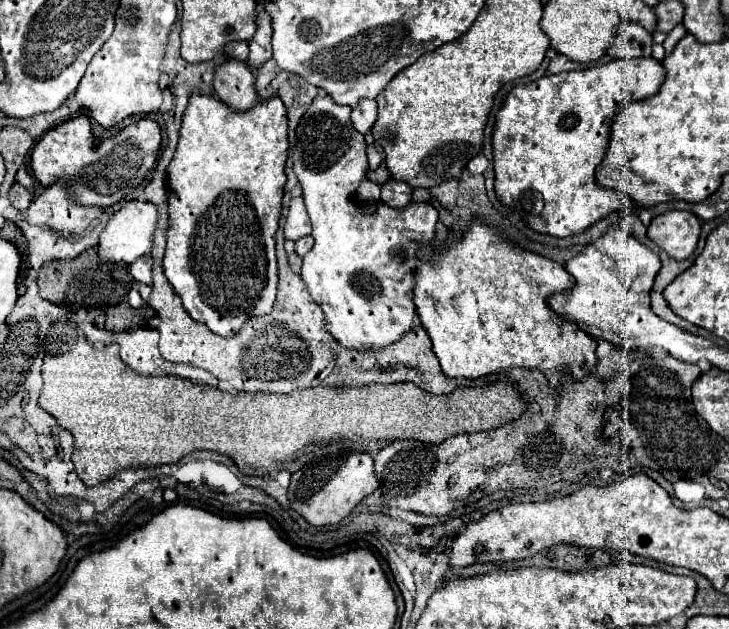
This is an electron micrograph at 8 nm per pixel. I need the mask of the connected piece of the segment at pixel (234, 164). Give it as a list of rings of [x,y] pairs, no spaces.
[[[193,94],[189,98],[189,106],[183,116],[181,124],[181,138],[177,152],[167,168],[169,172],[169,188],[171,188],[171,198],[169,198],[169,230],[167,230],[167,248],[165,248],[165,258],[163,258],[163,270],[167,280],[171,282],[175,294],[181,298],[183,308],[189,312],[189,316],[197,322],[203,322],[209,326],[211,332],[231,338],[243,322],[269,314],[275,302],[275,292],[277,292],[277,258],[275,258],[275,232],[277,232],[277,222],[281,216],[281,200],[283,200],[283,186],[285,186],[285,162],[287,162],[287,150],[289,150],[289,140],[287,140],[287,110],[281,98],[271,98],[271,100],[259,100],[253,110],[247,112],[233,112],[227,104],[217,100],[215,96],[203,96],[203,94]]]

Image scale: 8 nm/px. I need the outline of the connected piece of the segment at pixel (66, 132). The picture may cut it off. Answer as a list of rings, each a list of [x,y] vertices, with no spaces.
[[[79,116],[49,130],[33,148],[31,170],[41,186],[51,186],[57,180],[67,180],[69,190],[83,206],[113,206],[129,198],[139,188],[157,160],[161,146],[161,130],[153,120],[141,118],[139,122],[123,128],[109,140],[97,144],[89,118]]]

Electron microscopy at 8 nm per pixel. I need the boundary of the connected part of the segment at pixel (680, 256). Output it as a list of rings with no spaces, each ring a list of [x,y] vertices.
[[[671,210],[657,216],[647,230],[649,240],[663,248],[673,260],[687,260],[697,248],[699,234],[699,218],[695,218],[693,212],[681,210]]]

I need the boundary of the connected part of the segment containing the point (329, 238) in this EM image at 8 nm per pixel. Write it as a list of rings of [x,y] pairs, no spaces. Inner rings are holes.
[[[317,96],[301,124],[297,128],[297,146],[293,150],[293,172],[299,178],[303,188],[303,200],[307,206],[307,214],[313,226],[315,244],[309,254],[303,258],[301,278],[313,296],[313,300],[321,306],[327,318],[329,334],[345,348],[351,350],[379,350],[387,344],[397,342],[405,332],[411,330],[415,318],[413,304],[413,288],[415,288],[415,258],[403,258],[403,254],[411,248],[411,244],[425,244],[435,236],[435,224],[439,220],[437,210],[431,204],[411,202],[403,210],[395,208],[379,208],[373,216],[363,216],[353,202],[353,192],[367,172],[367,156],[365,156],[365,140],[355,128],[351,128],[351,108],[339,106],[331,100],[331,96]]]

